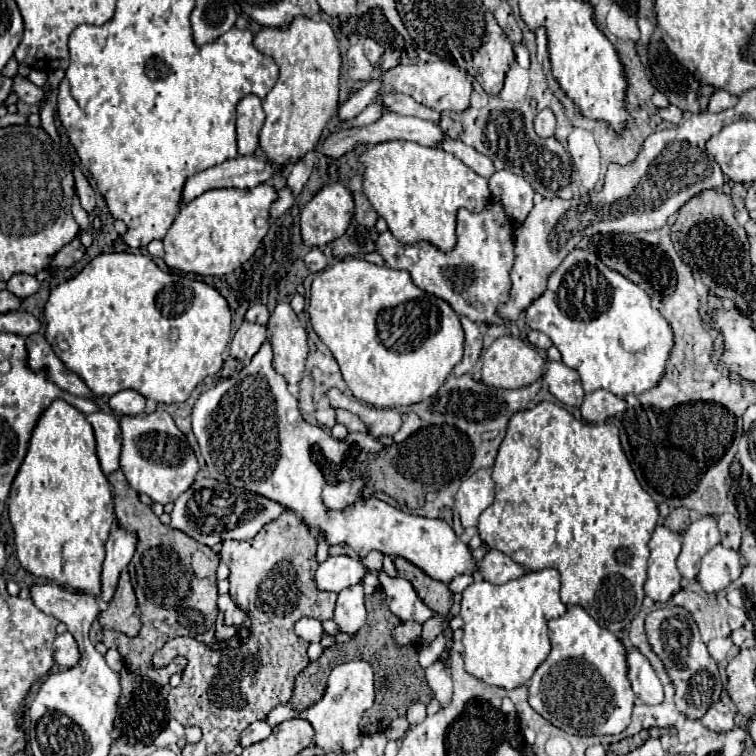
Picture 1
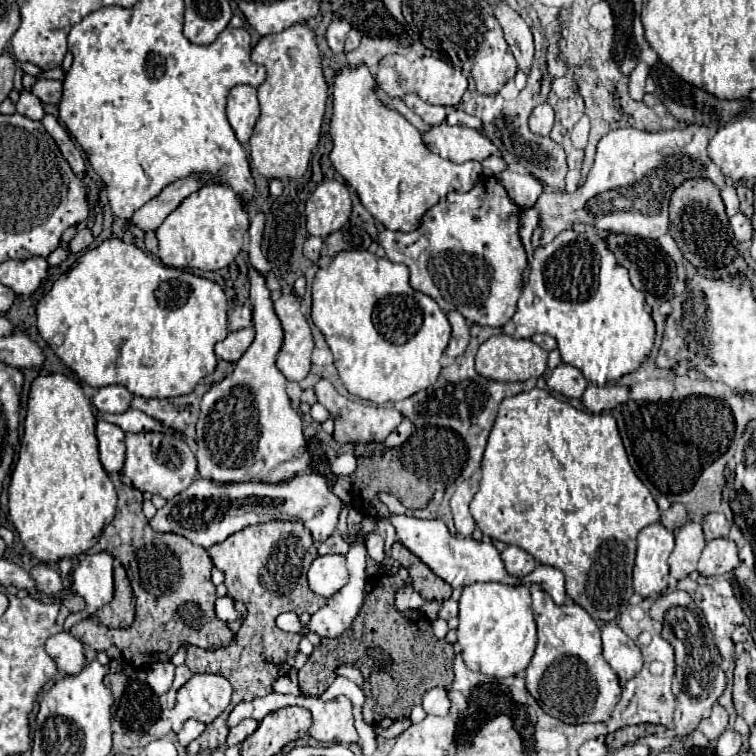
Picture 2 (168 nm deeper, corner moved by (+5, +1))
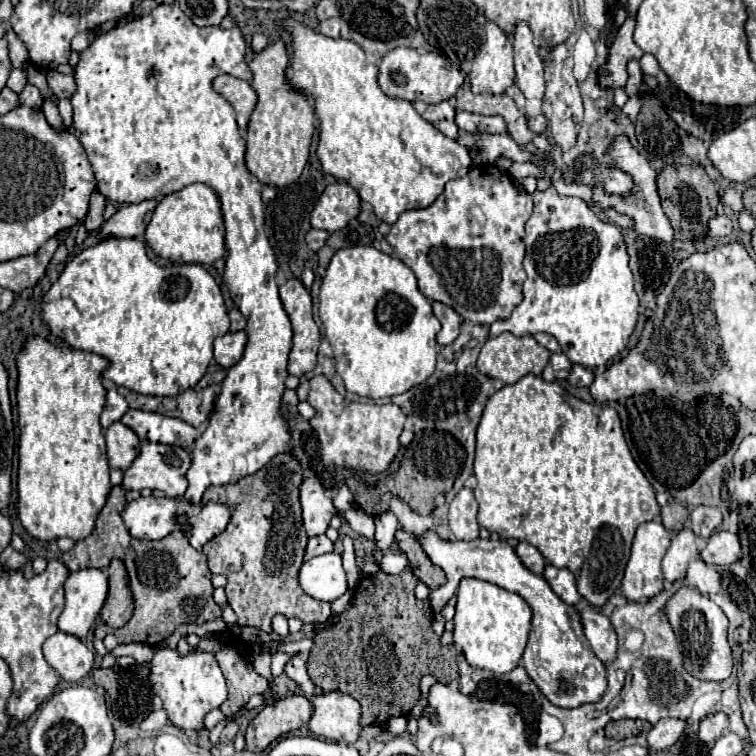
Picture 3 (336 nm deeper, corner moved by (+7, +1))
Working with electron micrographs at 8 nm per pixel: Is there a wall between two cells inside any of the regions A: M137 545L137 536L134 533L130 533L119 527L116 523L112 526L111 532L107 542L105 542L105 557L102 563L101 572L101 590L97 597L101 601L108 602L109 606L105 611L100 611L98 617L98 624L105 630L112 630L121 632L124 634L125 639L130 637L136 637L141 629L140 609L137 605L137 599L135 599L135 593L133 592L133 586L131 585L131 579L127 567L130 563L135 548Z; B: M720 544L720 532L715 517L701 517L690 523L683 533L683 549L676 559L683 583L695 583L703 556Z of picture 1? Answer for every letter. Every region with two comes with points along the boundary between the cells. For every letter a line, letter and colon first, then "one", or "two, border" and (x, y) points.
A: two, border (126, 568), (120, 572), (112, 599), (108, 602)
B: one

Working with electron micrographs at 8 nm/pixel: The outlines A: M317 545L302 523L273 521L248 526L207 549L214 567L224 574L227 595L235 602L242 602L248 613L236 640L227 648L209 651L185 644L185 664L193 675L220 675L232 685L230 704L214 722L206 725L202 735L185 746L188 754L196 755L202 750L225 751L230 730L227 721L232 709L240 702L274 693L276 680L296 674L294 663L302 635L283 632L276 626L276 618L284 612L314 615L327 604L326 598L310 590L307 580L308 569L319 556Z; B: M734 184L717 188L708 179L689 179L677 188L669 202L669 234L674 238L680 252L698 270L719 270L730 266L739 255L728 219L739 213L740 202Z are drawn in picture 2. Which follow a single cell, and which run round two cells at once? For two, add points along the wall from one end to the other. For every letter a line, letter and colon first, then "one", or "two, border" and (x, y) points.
A: one
B: two, border (721, 189), (719, 195), (728, 218)

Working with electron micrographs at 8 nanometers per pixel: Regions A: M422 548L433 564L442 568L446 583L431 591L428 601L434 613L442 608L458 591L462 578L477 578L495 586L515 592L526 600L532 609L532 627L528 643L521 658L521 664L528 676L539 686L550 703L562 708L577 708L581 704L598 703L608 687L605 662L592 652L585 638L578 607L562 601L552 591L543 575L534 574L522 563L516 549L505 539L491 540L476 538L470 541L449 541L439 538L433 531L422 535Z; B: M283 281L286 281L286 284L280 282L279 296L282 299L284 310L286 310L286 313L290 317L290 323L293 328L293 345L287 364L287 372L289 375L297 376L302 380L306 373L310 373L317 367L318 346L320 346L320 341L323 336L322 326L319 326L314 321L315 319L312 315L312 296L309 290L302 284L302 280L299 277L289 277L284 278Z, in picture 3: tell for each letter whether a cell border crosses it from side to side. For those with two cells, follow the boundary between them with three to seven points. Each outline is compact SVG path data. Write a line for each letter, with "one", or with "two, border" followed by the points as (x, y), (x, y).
A: one
B: one

